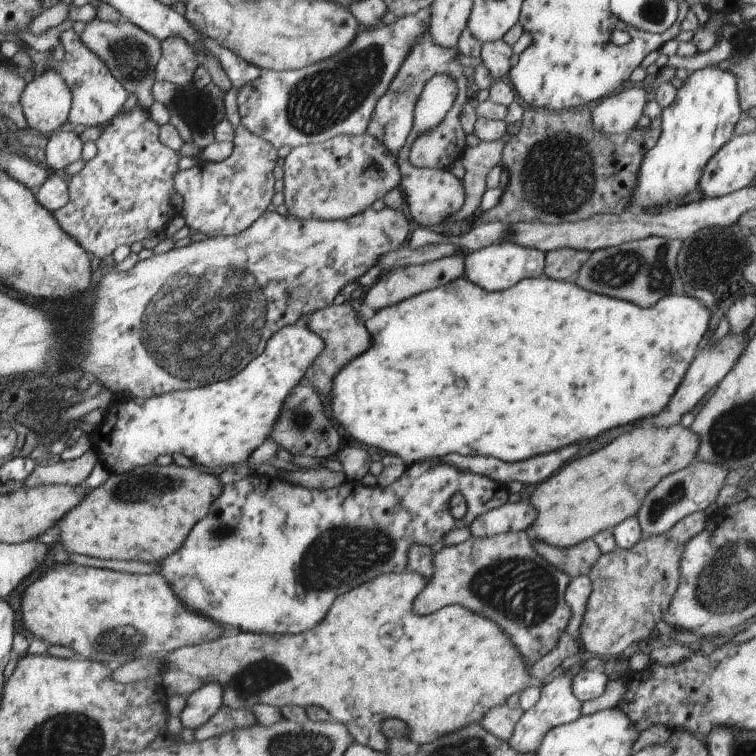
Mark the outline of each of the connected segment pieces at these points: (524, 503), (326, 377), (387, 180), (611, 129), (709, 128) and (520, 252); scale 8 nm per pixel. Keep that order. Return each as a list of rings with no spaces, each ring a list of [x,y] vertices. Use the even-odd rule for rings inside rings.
[[[525,499],[516,503],[506,503],[482,516],[470,524],[474,537],[491,537],[507,532],[528,531],[538,516],[538,510]]]
[[[345,302],[341,305],[328,306],[322,310],[312,312],[301,320],[306,324],[314,334],[318,334],[324,342],[324,350],[320,352],[320,356],[312,362],[310,368],[306,371],[304,381],[308,382],[321,394],[330,400],[330,390],[332,390],[332,380],[334,376],[356,356],[364,354],[370,346],[370,332],[365,326],[365,322],[358,318],[358,313],[354,311],[352,306]]]
[[[367,132],[336,135],[326,142],[293,148],[284,159],[283,171],[287,212],[304,220],[348,220],[390,190],[401,188],[397,156]]]
[[[632,86],[614,96],[604,97],[591,110],[592,128],[600,134],[622,134],[632,130],[642,118],[648,102],[648,90],[642,86]]]
[[[709,65],[703,69],[690,72],[683,85],[676,90],[676,98],[670,106],[661,112],[660,138],[640,163],[638,182],[630,198],[630,207],[634,211],[654,208],[654,206],[676,207],[686,203],[686,196],[699,188],[699,180],[708,161],[728,140],[734,136],[734,128],[740,120],[742,108],[738,98],[736,76],[728,70]]]
[[[500,242],[465,254],[464,276],[474,284],[490,291],[503,291],[522,279],[541,277],[544,272],[545,253],[535,248],[524,248],[512,242]]]

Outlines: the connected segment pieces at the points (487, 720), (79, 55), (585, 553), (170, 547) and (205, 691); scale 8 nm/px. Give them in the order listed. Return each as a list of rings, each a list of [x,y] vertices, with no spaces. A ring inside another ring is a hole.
[[[506,703],[500,706],[492,707],[486,716],[482,718],[481,725],[504,742],[509,742],[518,720],[520,720],[521,714],[524,714],[524,711],[521,708],[509,708]]]
[[[72,28],[65,30],[59,36],[62,40],[65,55],[62,60],[55,60],[50,67],[70,86],[72,90],[72,110],[70,110],[69,127],[78,126],[103,127],[108,124],[122,110],[129,92],[116,80],[110,69],[80,38]]]
[[[535,537],[531,538],[531,543],[542,558],[548,560],[558,570],[568,574],[571,579],[576,576],[588,575],[594,563],[601,556],[600,548],[593,538],[566,548],[544,544]]]
[[[174,462],[166,466],[157,463],[137,466],[127,473],[111,473],[104,484],[89,489],[88,496],[58,522],[58,546],[60,550],[78,552],[86,558],[138,561],[143,564],[163,561],[180,550],[180,545],[186,540],[194,524],[208,516],[210,507],[222,494],[222,489],[223,484],[218,476],[202,472],[195,466],[181,467]]]
[[[204,684],[187,697],[186,705],[179,715],[183,728],[200,728],[220,710],[222,705],[222,684]]]

